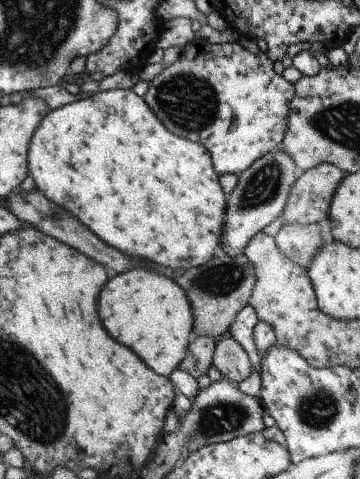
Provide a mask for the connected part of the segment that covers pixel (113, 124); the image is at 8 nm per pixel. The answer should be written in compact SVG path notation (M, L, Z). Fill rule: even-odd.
M108 90L98 91L89 98L79 99L71 104L66 104L58 109L52 109L41 124L37 126L31 139L28 150L29 176L33 178L37 190L43 192L43 196L63 206L69 214L75 214L81 224L85 224L97 238L101 238L105 244L121 250L125 256L137 256L137 258L157 262L161 266L170 269L193 268L207 264L213 257L221 252L221 232L225 222L225 208L227 208L227 196L221 188L219 177L213 168L209 150L196 142L189 142L185 138L179 138L169 132L163 123L155 116L155 113L147 106L144 97L138 96L131 90Z

